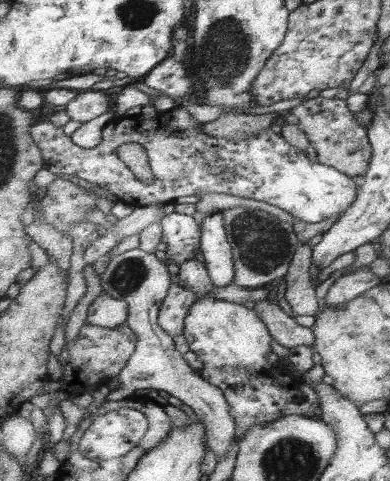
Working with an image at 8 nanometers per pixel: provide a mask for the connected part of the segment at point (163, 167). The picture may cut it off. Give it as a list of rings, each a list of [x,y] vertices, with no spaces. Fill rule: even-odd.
[[[175,106],[167,112],[158,113],[156,117],[145,119],[141,115],[122,117],[113,120],[103,129],[103,140],[95,148],[82,148],[65,134],[62,126],[51,121],[42,121],[31,127],[31,134],[42,148],[45,167],[57,174],[71,174],[97,184],[103,189],[117,196],[117,198],[133,207],[149,206],[159,203],[175,203],[181,200],[193,200],[197,192],[221,192],[223,194],[250,198],[256,201],[268,202],[289,212],[305,223],[322,223],[332,216],[342,215],[353,206],[357,200],[360,181],[355,180],[347,173],[341,172],[330,165],[319,163],[315,156],[308,151],[295,148],[289,140],[282,135],[275,134],[273,130],[240,137],[239,139],[226,139],[213,137],[201,131],[201,124],[182,106]],[[128,142],[137,142],[143,145],[150,158],[150,167],[155,175],[154,181],[145,184],[129,170],[129,166],[118,156],[118,148]]]

